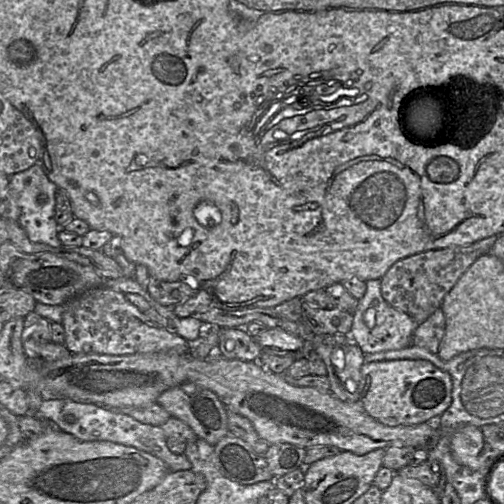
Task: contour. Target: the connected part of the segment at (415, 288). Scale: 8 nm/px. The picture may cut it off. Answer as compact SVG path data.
M470 245L448 246L413 254L395 262L381 278L381 294L392 307L413 317L418 311L432 315L462 274L483 252Z

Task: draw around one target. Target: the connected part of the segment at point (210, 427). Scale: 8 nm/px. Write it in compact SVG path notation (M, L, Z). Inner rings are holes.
M186 382L164 391L158 397L157 404L169 412L171 416L189 425L198 438L204 439L213 446L229 432L225 405L213 391L194 383Z

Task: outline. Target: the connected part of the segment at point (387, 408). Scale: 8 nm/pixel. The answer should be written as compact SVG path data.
M423 359L364 363L361 367L361 403L378 422L395 427L436 421L452 403L451 375Z

